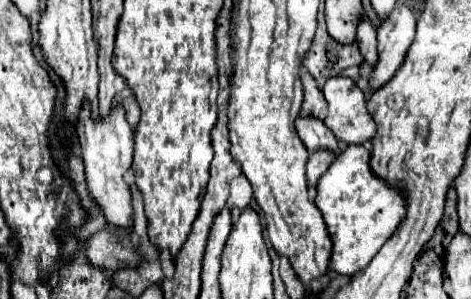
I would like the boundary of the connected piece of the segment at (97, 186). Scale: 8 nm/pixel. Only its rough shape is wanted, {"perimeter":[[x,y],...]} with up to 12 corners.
{"perimeter":[[125,110],[79,112],[87,188],[109,224],[129,226],[133,162]]}

